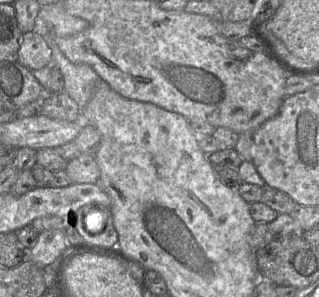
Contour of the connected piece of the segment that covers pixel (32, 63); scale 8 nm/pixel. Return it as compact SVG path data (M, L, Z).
M34 28L33 31L23 34L17 61L32 71L53 64L52 50L43 32Z

